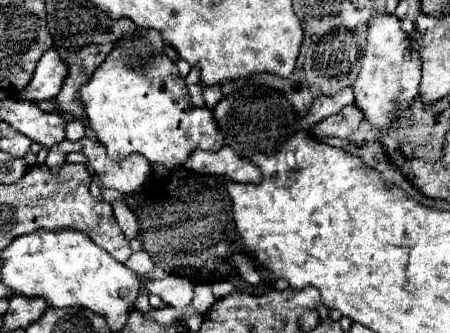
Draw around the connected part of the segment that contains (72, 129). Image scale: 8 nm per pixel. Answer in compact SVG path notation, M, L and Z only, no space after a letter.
M69 122L67 124L67 140L81 140L85 136L85 126L81 122Z

